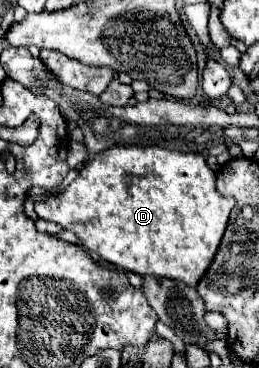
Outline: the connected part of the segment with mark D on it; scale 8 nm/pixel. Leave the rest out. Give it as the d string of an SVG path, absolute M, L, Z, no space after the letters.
M111 147L111 151L101 151L93 159L87 159L63 193L35 203L41 219L55 221L73 231L81 239L81 245L99 259L139 275L179 279L189 287L199 283L213 261L233 207L235 199L227 199L215 191L215 171L203 155L183 155L179 151L163 151L163 147Z

